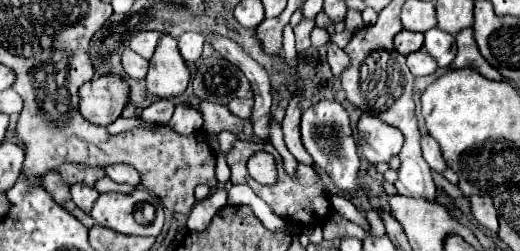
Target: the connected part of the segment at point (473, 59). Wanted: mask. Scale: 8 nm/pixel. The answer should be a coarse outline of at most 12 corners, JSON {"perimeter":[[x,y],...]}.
{"perimeter":[[472,28],[458,32],[454,68],[502,76],[480,56]]}

